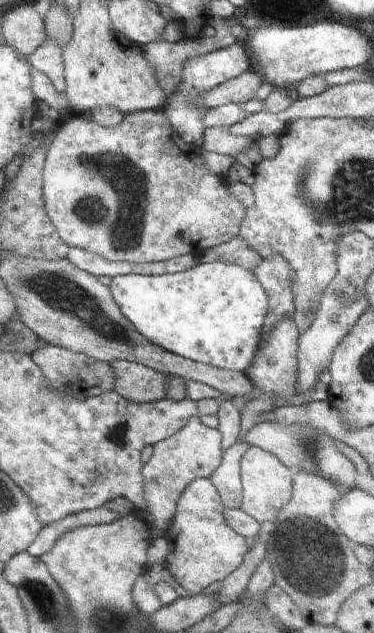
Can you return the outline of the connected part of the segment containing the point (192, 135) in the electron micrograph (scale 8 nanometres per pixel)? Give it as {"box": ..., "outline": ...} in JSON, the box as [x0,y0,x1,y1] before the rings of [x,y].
{"box":[163,48,250,147],"outline":[[[233,48],[215,51],[205,54],[205,56],[195,56],[195,58],[185,60],[183,72],[181,72],[181,82],[177,84],[177,90],[168,96],[167,105],[163,110],[174,132],[187,144],[202,147],[203,118],[208,109],[199,102],[199,96],[250,70],[246,49]]]}

